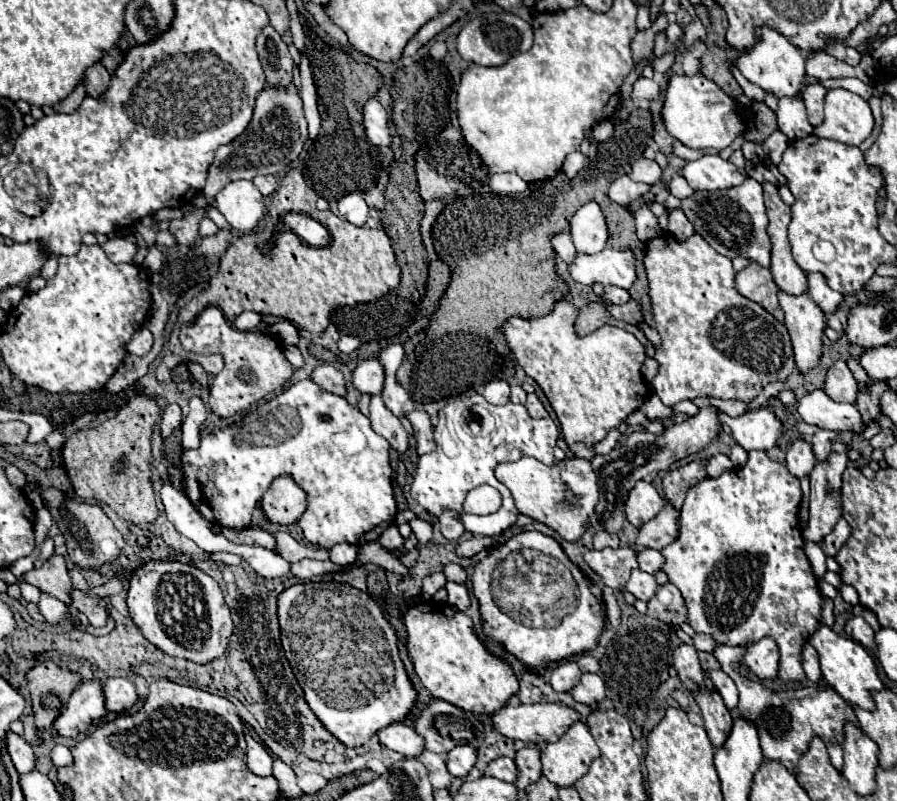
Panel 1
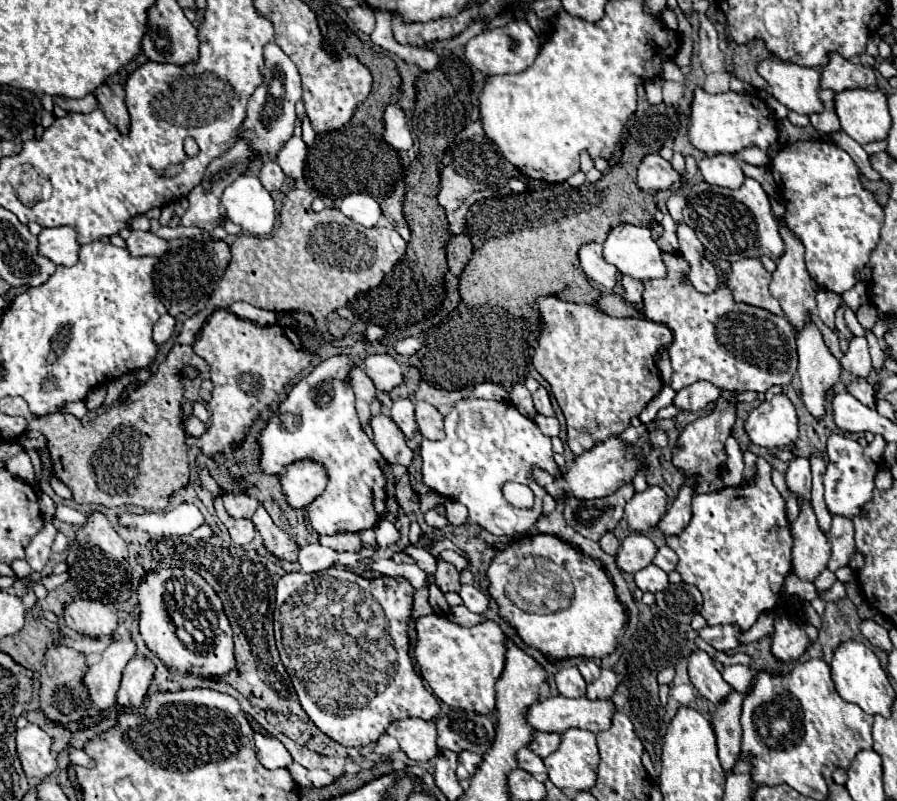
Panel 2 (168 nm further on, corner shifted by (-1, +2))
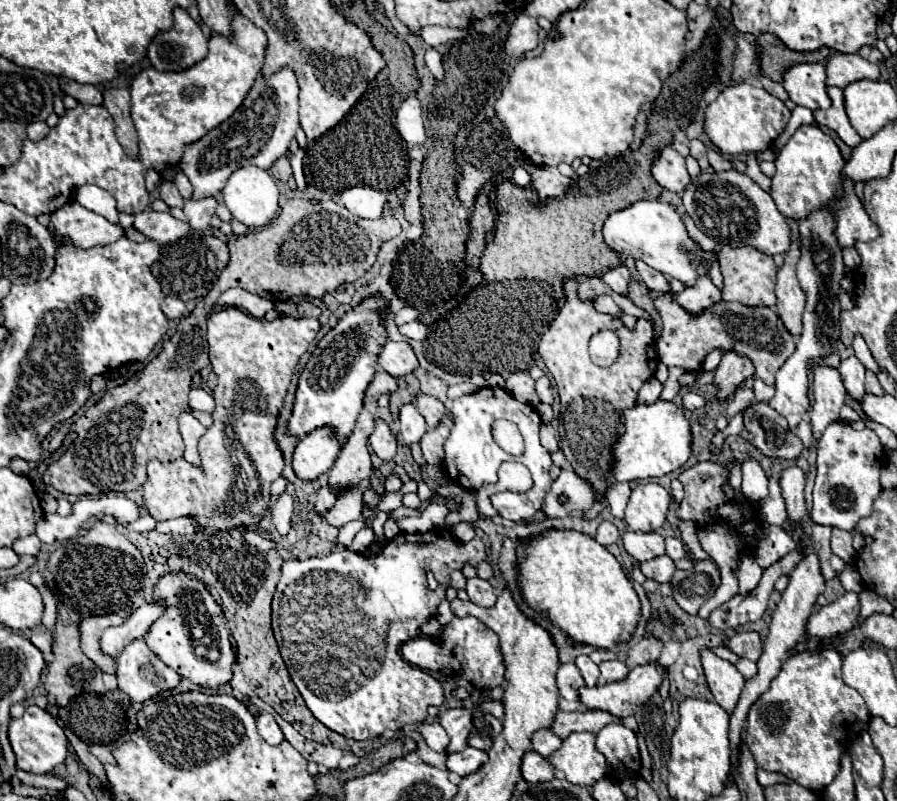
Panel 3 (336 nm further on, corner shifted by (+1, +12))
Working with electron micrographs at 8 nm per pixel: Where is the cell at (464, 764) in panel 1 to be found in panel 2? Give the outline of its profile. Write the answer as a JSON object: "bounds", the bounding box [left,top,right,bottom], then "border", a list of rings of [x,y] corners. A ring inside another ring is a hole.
{"bounds":[456,751,480,779],"border":[[[460,751],[458,753],[458,769],[456,769],[456,775],[458,779],[466,779],[466,777],[472,777],[476,767],[480,763],[480,755],[478,753],[472,753],[472,751]]]}

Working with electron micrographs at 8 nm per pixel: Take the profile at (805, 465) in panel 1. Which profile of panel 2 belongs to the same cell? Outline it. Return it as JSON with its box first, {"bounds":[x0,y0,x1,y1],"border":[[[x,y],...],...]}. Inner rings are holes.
{"bounds":[786,457,812,499],"border":[[[794,457],[790,461],[790,467],[786,471],[786,483],[800,499],[810,497],[812,473],[810,473],[810,461],[806,457]]]}

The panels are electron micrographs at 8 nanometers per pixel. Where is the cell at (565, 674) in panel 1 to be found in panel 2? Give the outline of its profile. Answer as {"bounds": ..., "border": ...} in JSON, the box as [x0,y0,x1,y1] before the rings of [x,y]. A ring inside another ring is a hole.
{"bounds":[556,667,586,697],"border":[[[566,667],[556,673],[556,687],[564,697],[582,697],[586,691],[586,681],[580,675],[578,667]]]}

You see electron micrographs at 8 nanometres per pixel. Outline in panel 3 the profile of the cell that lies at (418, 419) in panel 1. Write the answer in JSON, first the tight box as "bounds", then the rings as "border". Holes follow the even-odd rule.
{"bounds":[414,393,446,427],"border":[[[420,393],[420,395],[416,397],[414,405],[416,405],[416,409],[420,411],[420,415],[426,419],[426,423],[428,423],[430,427],[436,427],[436,425],[440,423],[442,415],[446,413],[446,409],[444,409],[442,401],[438,401],[436,397],[424,395],[424,393]]]}

